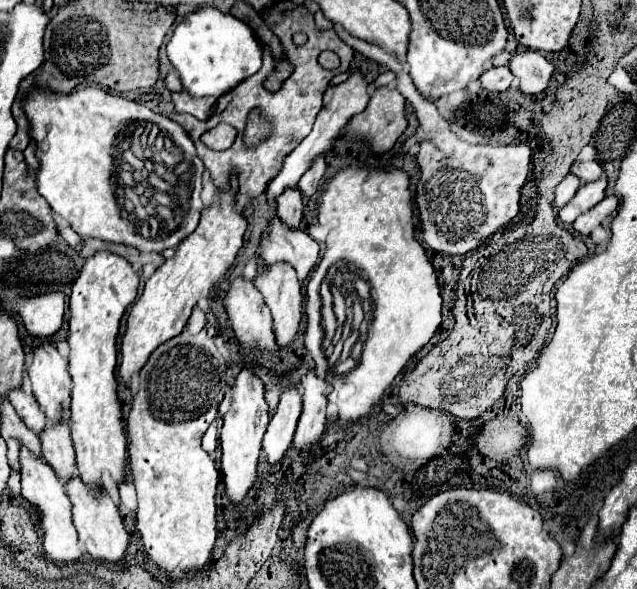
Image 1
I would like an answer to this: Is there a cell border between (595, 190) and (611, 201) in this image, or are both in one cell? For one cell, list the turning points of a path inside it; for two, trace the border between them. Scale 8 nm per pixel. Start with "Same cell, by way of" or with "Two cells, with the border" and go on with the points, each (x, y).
Two cells, with the border (571, 228), (573, 221), (581, 213), (588, 211), (588, 208), (594, 207), (606, 197)

